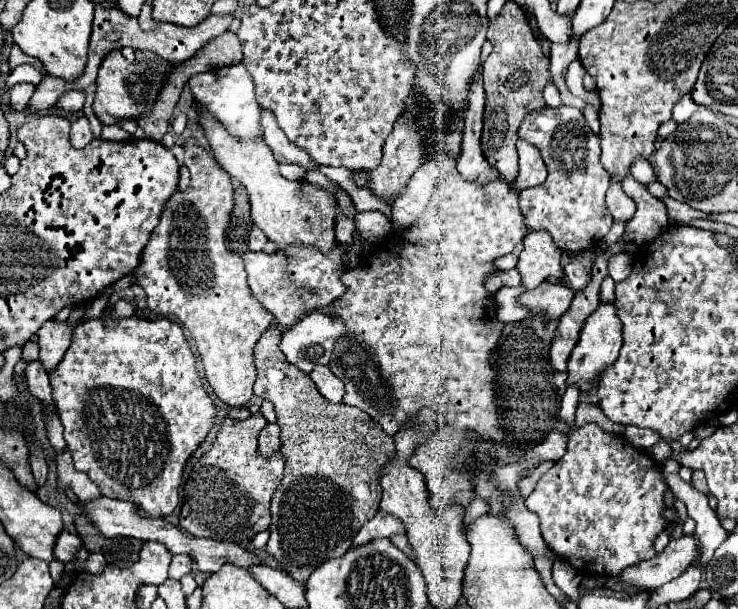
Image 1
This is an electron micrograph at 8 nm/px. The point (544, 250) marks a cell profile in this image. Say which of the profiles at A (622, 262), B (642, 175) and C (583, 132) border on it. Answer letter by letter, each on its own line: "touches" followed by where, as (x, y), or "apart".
A: apart
B: apart
C: touches (550, 237)

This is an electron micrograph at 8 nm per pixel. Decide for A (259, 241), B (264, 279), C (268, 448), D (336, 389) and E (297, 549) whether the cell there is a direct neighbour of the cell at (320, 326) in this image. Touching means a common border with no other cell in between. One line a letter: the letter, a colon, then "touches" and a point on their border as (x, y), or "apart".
A: apart
B: touches (295, 323)
C: apart
D: touches (317, 365)
E: touches (286, 358)

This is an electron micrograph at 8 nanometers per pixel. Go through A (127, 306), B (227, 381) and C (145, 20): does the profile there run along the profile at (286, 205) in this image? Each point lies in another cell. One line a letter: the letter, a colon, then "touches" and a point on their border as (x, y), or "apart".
A: apart
B: touches (221, 167)
C: apart

